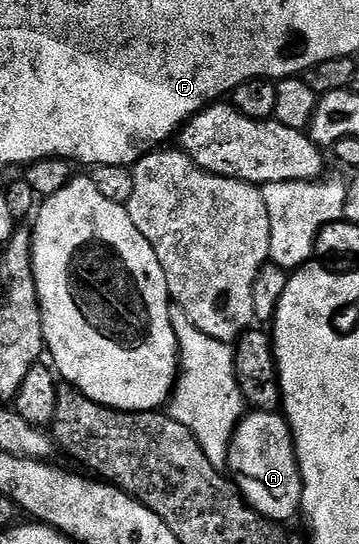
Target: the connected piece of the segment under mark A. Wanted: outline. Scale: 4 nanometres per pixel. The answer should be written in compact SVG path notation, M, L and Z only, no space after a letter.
M254 410L248 411L244 415L243 419L239 421L239 424L235 428L235 433L231 439L231 449L227 455L227 468L230 471L235 471L235 476L233 475L234 483L237 485L237 491L247 504L255 512L259 512L267 520L273 520L276 522L287 522L283 520L291 520L294 516L298 517L300 515L303 506L303 479L299 473L299 463L295 457L295 439L291 437L291 427L288 426L286 419L279 412L257 412Z

